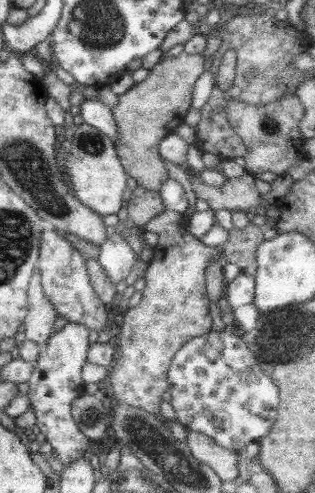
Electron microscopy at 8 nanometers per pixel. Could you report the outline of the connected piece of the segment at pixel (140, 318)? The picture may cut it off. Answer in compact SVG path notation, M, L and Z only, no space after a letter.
M165 208L142 228L156 232L159 242L145 270L141 300L123 316L119 347L107 376L114 400L153 414L159 414L161 395L169 390L167 373L175 353L184 342L211 331L205 272L211 262L224 261L222 248L205 245L191 235L183 219L180 212Z

